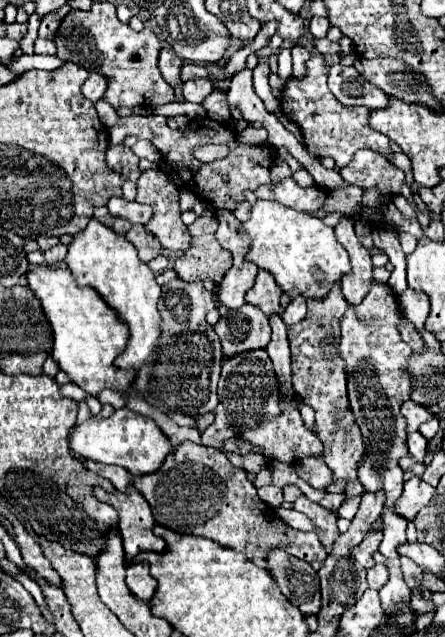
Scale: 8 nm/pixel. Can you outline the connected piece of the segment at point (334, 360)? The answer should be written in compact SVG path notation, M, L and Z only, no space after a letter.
M334 284L330 296L326 300L308 300L308 314L302 322L288 326L288 340L292 352L292 384L298 396L314 408L316 416L316 436L324 444L324 462L332 470L334 480L344 480L344 496L354 498L362 496L366 490L358 482L358 468L366 454L366 444L360 428L356 426L354 414L340 414L340 410L348 410L348 392L346 392L346 372L344 360L340 358L340 320L348 310L348 302L340 292L340 284Z

